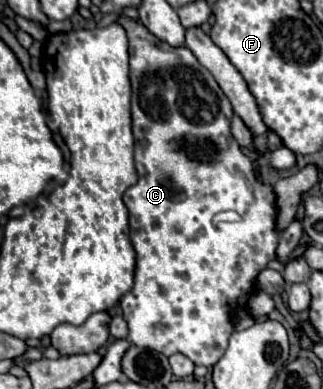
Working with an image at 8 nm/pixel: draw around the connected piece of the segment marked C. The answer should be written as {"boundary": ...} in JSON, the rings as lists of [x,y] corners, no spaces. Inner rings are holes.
{"boundary":[[[120,18],[118,24],[122,24],[128,32],[128,40],[130,40],[130,82],[132,82],[132,134],[134,134],[134,164],[138,170],[138,182],[134,186],[130,186],[124,192],[124,204],[128,206],[130,212],[130,240],[136,248],[136,274],[134,274],[134,286],[130,292],[126,292],[120,300],[122,312],[124,312],[124,320],[128,322],[128,336],[126,340],[134,346],[140,348],[148,348],[148,350],[156,350],[164,356],[172,356],[176,352],[188,356],[194,364],[200,366],[212,366],[216,364],[216,360],[220,360],[220,356],[224,354],[224,348],[228,348],[228,336],[234,332],[234,324],[230,322],[230,314],[232,308],[236,306],[244,306],[248,302],[248,296],[254,292],[256,288],[256,276],[262,268],[266,268],[266,264],[270,260],[274,260],[274,250],[278,246],[278,232],[274,228],[274,218],[276,218],[276,206],[274,206],[274,192],[272,186],[266,182],[258,182],[254,168],[252,168],[252,160],[248,156],[244,156],[240,152],[240,146],[236,144],[236,140],[232,140],[230,134],[230,118],[232,118],[232,104],[230,100],[224,96],[224,92],[220,90],[220,86],[216,84],[214,76],[196,60],[196,56],[180,46],[180,48],[172,48],[170,44],[162,44],[160,40],[156,40],[156,36],[152,36],[142,24],[130,20],[130,18]],[[224,210],[234,210],[240,214],[239,222],[220,222],[214,224],[212,218],[218,212]]]}

